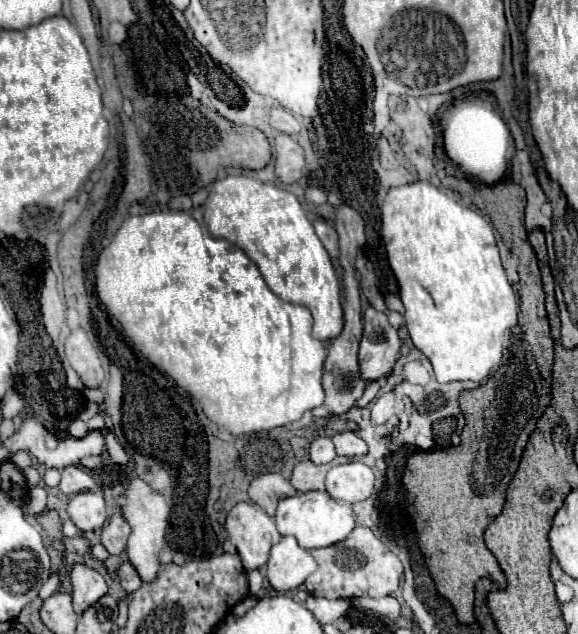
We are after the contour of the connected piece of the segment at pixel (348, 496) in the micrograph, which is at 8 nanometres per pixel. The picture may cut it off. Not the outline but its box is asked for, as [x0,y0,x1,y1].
[326,461,374,503]

